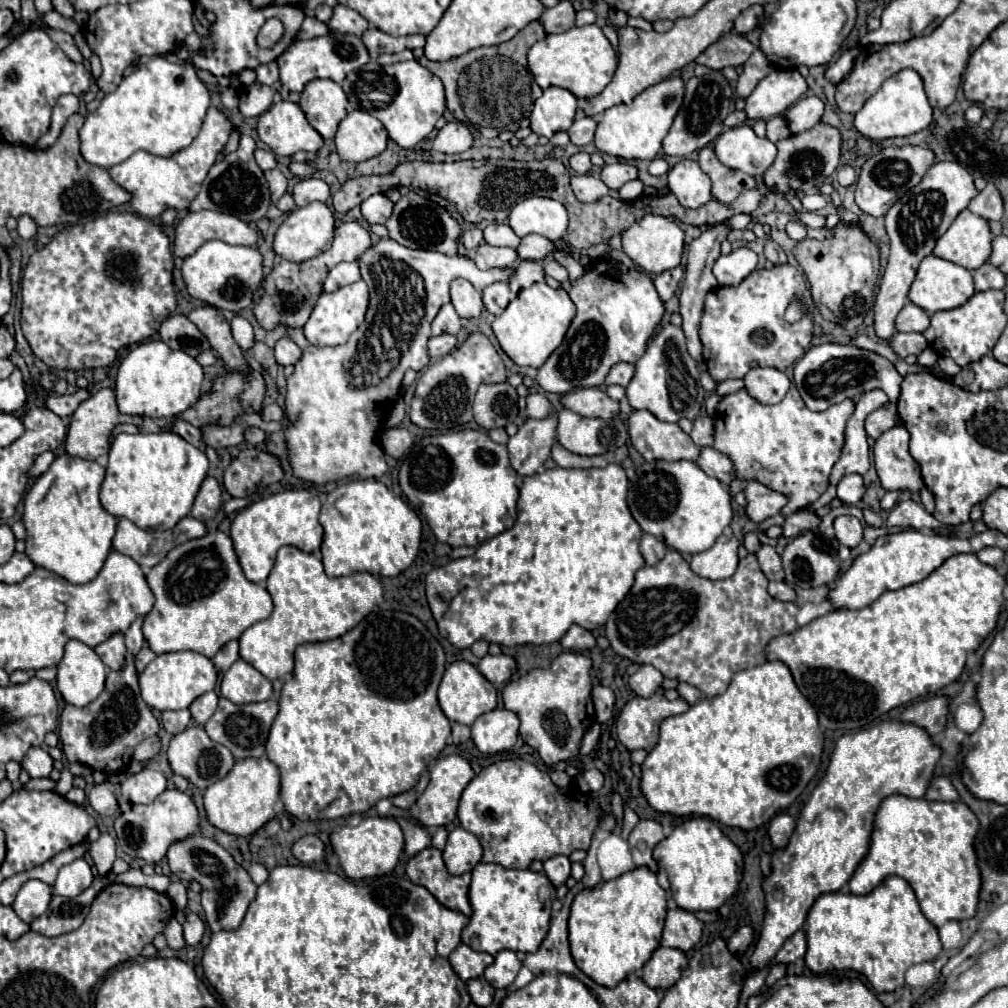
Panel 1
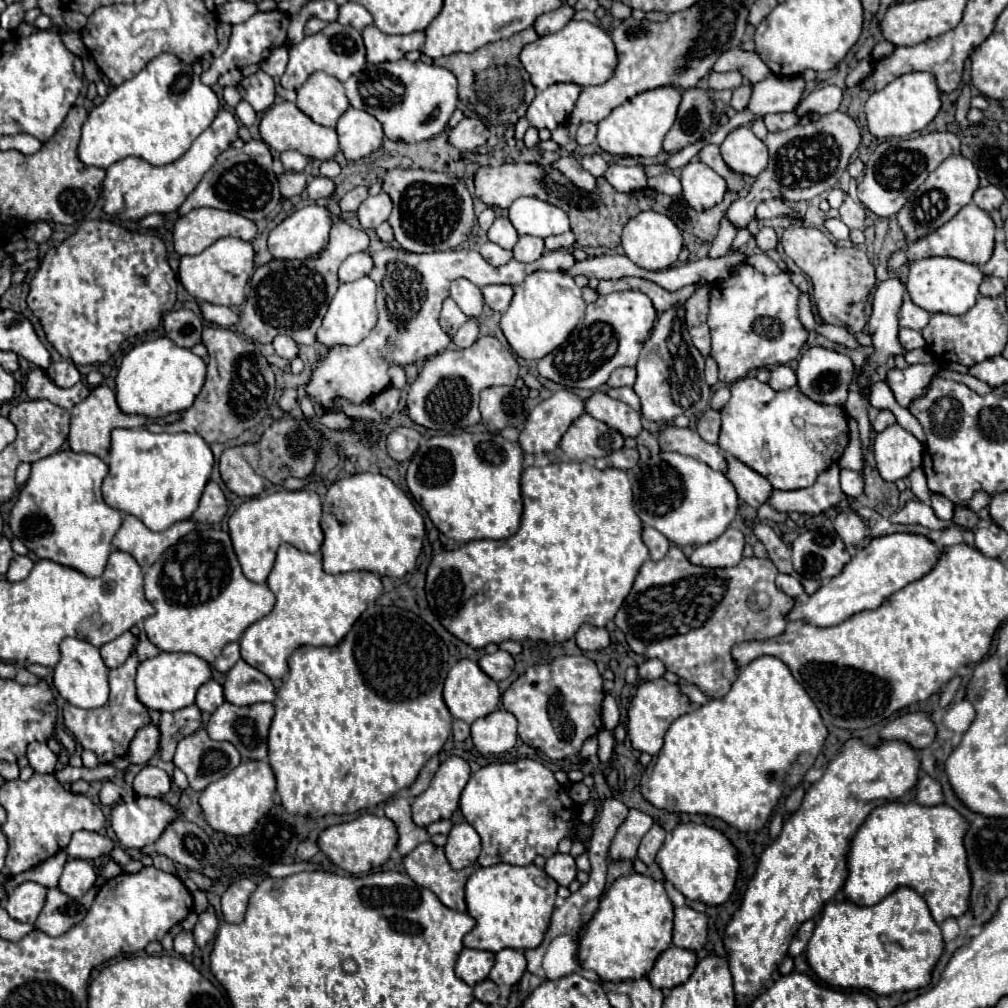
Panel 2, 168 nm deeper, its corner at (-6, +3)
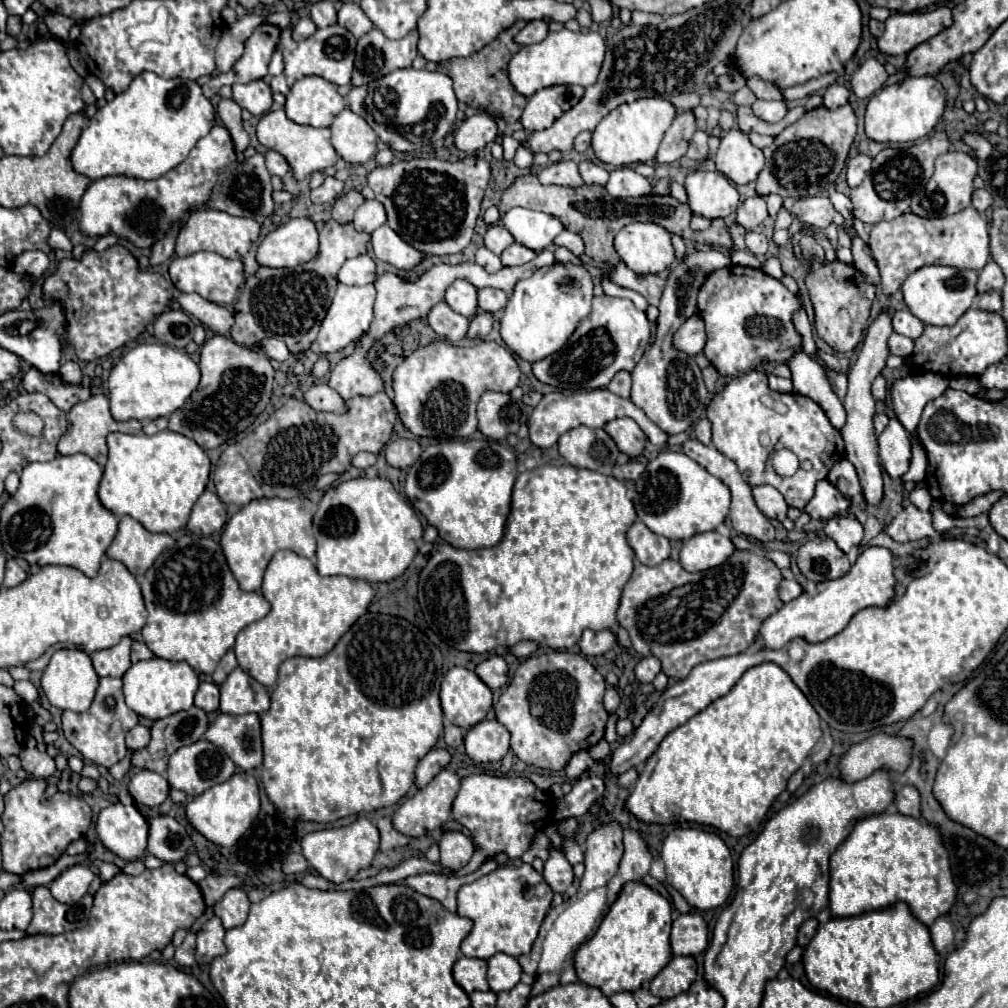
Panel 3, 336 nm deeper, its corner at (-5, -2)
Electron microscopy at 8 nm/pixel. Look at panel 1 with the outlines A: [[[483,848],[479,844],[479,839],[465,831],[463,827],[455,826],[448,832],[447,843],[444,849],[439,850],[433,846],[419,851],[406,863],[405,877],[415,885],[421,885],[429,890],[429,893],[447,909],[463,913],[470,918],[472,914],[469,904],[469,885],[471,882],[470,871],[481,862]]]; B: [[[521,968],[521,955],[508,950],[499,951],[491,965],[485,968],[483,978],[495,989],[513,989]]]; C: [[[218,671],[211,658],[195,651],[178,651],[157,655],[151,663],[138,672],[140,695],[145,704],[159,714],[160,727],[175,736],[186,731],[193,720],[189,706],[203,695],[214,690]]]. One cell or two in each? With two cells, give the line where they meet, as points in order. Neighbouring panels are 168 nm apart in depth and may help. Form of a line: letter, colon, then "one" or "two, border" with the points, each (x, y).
A: two, border (442, 850), (442, 861), (445, 868), (451, 874), (458, 875), (463, 872), (469, 872)
B: one
C: two, border (188, 708), (166, 709), (158, 713)

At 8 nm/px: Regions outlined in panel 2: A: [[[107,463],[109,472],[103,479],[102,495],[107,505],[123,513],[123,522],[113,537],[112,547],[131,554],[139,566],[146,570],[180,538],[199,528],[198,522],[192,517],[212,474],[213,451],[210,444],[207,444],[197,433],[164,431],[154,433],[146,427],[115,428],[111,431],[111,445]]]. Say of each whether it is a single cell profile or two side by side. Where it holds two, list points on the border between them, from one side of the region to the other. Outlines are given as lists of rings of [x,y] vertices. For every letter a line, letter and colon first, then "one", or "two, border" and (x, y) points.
A: two, border (123, 515), (134, 515), (150, 529), (156, 531), (165, 529), (175, 521), (191, 519)

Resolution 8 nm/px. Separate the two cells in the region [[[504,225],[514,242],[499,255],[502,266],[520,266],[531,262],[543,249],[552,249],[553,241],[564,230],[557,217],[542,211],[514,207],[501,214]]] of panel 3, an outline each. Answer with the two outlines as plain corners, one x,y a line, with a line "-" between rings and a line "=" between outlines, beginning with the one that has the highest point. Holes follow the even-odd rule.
520,206
501,214
500,224
510,231
515,243
536,254
543,249
552,249
554,239
564,230
557,217
=
512,243
512,245
504,249
499,257
502,266
512,267
531,262
532,259
536,258
536,253
532,249
528,249
528,247
524,247
524,245
520,245
520,243

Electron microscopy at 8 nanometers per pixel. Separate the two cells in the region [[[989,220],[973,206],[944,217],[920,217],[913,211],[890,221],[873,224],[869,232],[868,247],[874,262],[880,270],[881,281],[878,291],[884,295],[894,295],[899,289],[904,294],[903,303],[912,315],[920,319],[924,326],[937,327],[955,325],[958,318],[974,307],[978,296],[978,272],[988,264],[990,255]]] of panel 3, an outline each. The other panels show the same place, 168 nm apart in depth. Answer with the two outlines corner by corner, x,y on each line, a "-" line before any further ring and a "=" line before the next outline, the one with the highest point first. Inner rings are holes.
973,206
944,217
920,217
913,211
890,221
873,224
869,232
868,247
880,270
878,291
894,295
902,288
911,273
927,265
945,265
956,269
981,271
990,255
989,220
=
927,265
914,271
904,280
901,288
904,294
903,303
912,315
924,323
924,326
955,325
962,314
974,307
978,296
977,282
977,271
956,269
945,265

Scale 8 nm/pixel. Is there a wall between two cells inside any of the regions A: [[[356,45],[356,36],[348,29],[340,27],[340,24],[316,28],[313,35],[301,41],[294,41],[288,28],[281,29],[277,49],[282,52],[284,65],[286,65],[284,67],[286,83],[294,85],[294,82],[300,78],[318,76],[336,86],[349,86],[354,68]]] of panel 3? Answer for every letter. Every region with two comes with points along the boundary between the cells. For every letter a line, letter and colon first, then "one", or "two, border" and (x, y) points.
A: one

